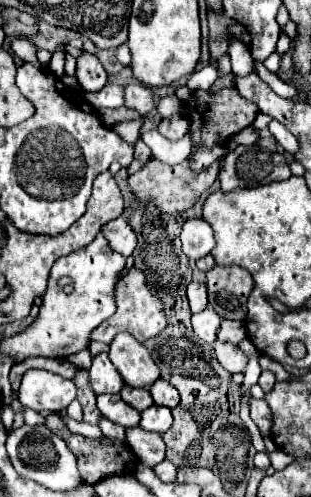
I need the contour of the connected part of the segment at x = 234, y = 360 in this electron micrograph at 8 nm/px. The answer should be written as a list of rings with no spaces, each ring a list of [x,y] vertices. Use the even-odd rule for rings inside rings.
[[[215,341],[213,343],[217,361],[233,375],[233,373],[243,373],[245,365],[247,365],[247,355],[233,343],[223,343],[223,341]]]

